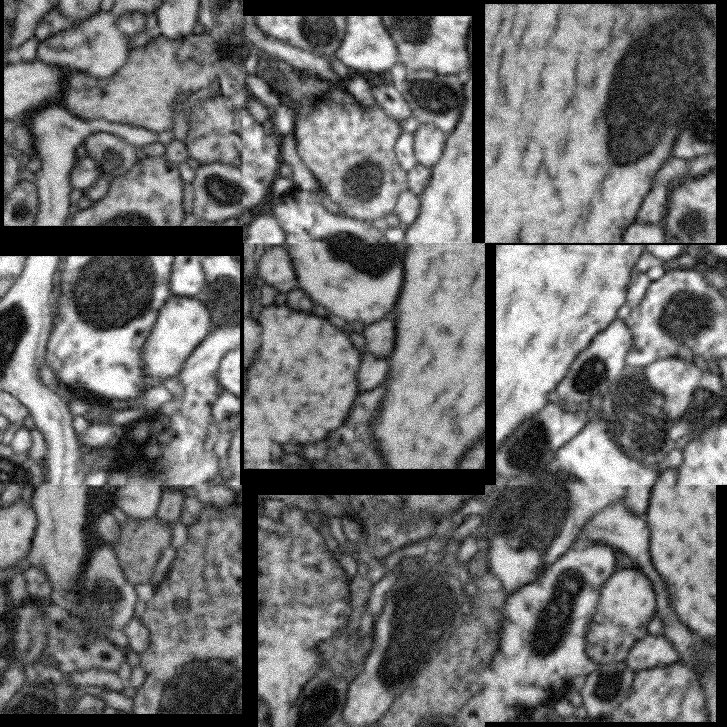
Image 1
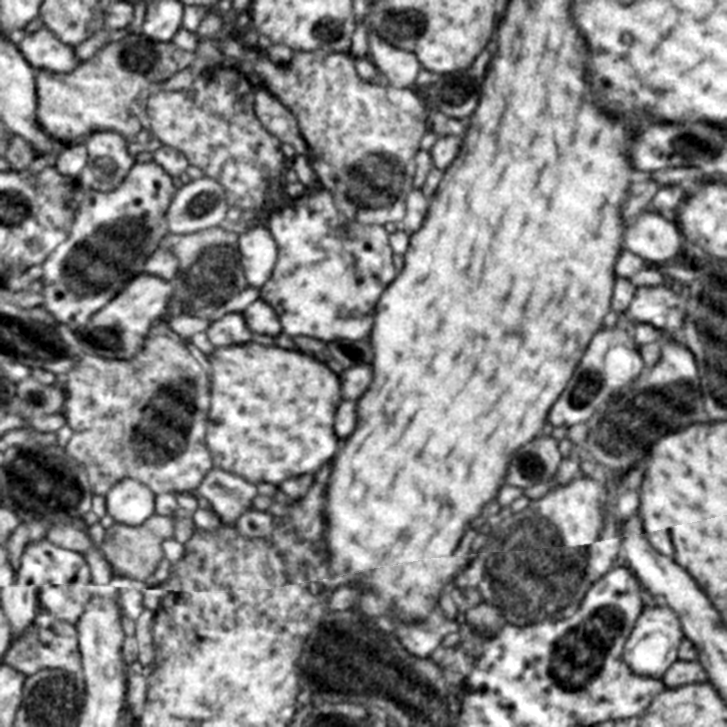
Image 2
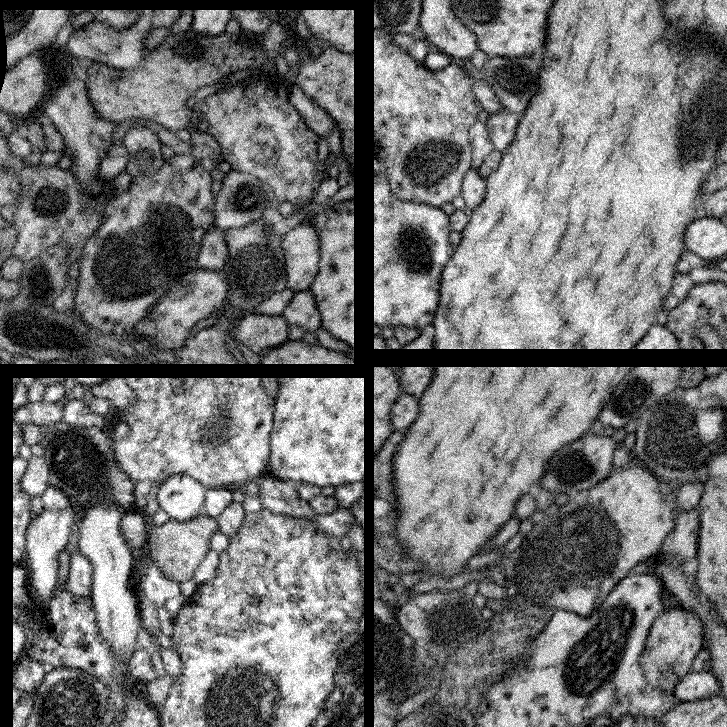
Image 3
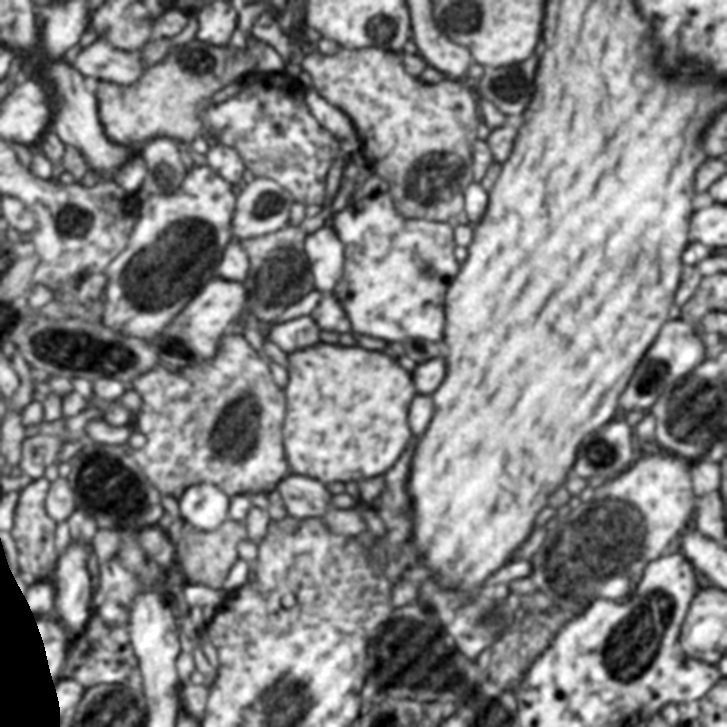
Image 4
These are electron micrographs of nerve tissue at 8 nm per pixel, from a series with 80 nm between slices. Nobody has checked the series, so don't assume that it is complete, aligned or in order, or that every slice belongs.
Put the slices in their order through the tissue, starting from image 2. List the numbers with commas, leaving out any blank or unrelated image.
2, 4, 3, 1

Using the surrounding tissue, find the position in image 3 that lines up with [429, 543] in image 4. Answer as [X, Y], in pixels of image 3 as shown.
[400, 544]

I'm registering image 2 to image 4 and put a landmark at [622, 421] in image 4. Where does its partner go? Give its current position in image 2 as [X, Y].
[549, 433]

